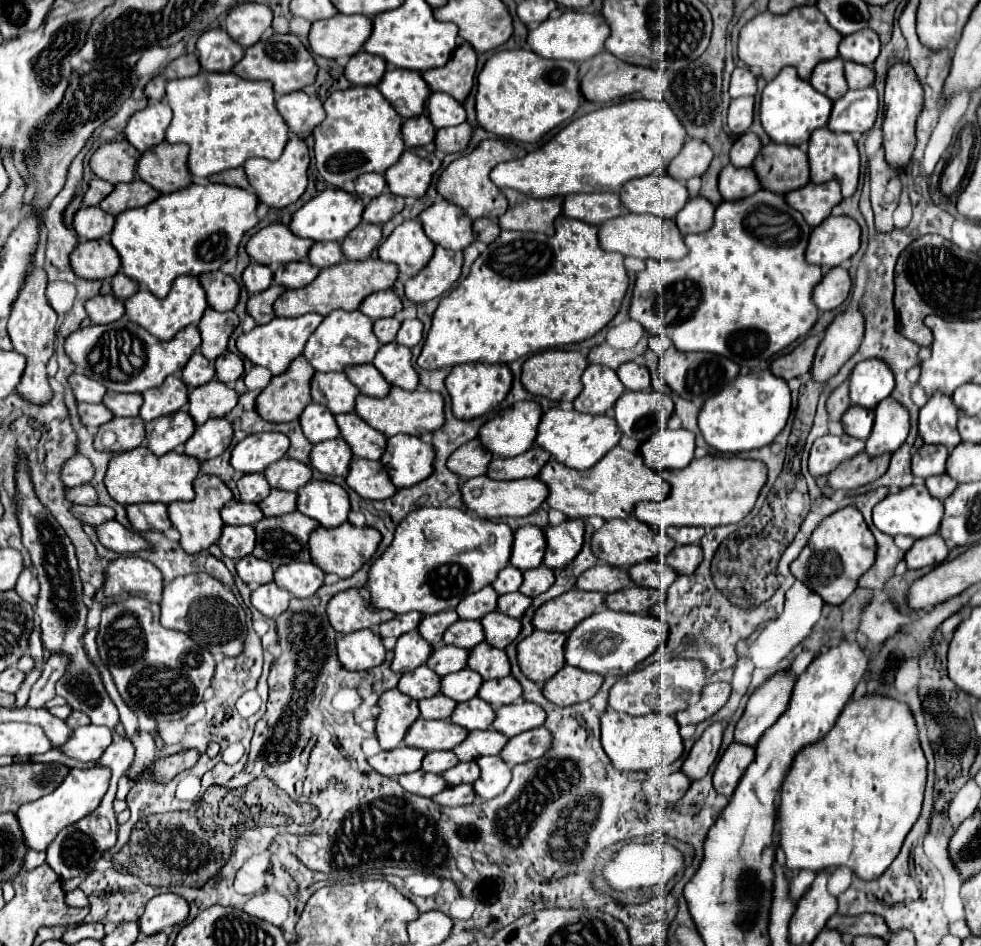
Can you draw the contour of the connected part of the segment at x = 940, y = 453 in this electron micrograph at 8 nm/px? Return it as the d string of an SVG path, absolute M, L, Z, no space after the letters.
M922 445L912 455L912 475L920 479L928 479L934 475L942 475L944 463L948 457L948 449L940 445Z

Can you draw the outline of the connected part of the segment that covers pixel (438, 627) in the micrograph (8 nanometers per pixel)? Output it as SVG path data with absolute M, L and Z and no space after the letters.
M446 609L442 613L436 613L436 615L428 615L420 621L418 625L418 633L428 641L432 643L432 647L438 647L442 645L442 635L444 631L458 619L456 611L454 609Z

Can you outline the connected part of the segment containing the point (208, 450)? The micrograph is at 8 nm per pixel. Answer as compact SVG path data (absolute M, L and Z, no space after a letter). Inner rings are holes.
M208 419L204 425L196 427L194 435L184 443L184 453L200 461L214 459L222 455L232 443L232 425L222 419Z

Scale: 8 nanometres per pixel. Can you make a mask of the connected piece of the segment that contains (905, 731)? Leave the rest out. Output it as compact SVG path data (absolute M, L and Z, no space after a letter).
M862 697L860 701L850 701L844 711L840 713L840 717L836 719L836 725L832 727L832 731L820 741L814 743L812 747L804 747L804 751L800 751L800 755L796 755L786 779L784 779L784 787L780 789L780 801L778 801L778 813L776 813L776 839L778 839L778 847L782 849L784 857L786 857L786 867L792 871L812 871L812 873L822 873L822 871L832 871L836 867L848 867L858 879L862 881L872 881L878 879L894 861L894 857L900 853L900 847L908 835L908 831L912 829L912 825L916 823L918 815L920 815L920 807L922 807L922 799L924 799L924 785L926 785L926 757L922 753L920 741L918 741L918 731L916 731L916 723L914 717L908 709L906 703L898 703L894 699L886 699L886 697Z

